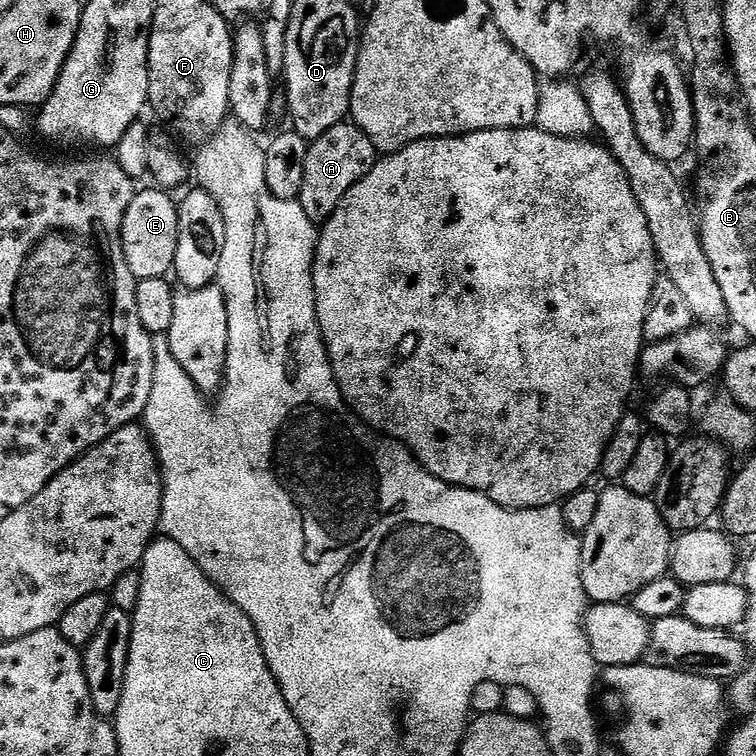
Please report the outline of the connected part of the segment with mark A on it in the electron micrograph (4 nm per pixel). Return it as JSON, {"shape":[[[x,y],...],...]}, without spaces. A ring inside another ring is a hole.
{"shape":[[[345,122],[334,126],[330,130],[326,130],[326,134],[322,134],[322,138],[311,141],[306,154],[306,175],[302,178],[299,199],[302,210],[306,210],[306,218],[313,220],[317,226],[323,225],[324,221],[332,217],[334,210],[338,210],[342,198],[346,198],[348,191],[358,182],[362,182],[362,178],[366,178],[366,174],[370,174],[377,159],[378,153],[374,142],[370,142],[370,138],[366,138],[364,131],[355,122]]]}

